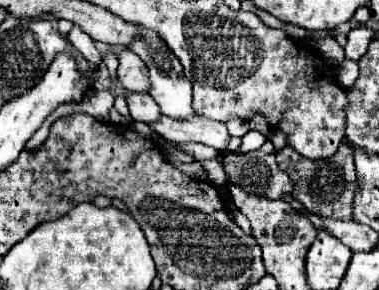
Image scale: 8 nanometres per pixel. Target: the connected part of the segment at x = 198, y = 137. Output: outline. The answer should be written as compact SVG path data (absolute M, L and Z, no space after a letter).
M160 116L160 120L148 122L148 126L166 140L172 142L200 142L216 148L218 152L226 150L230 134L224 124L212 122L200 116L192 120L172 120L170 116Z

